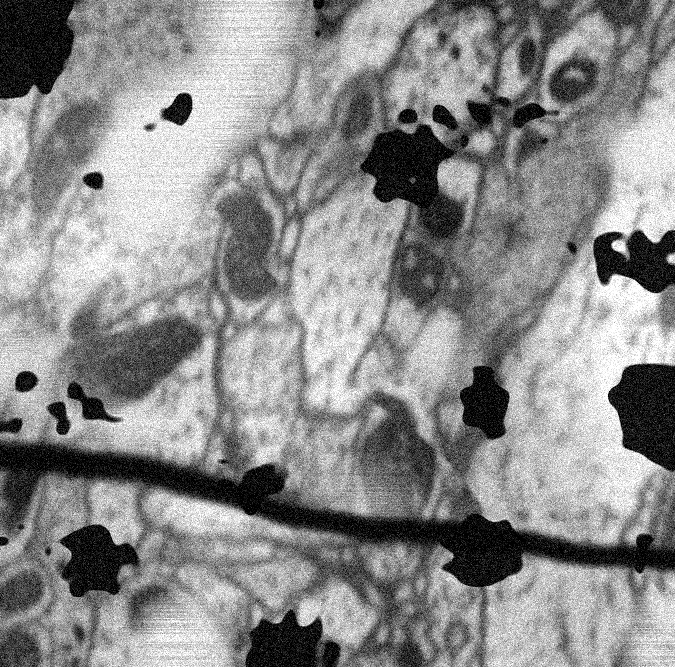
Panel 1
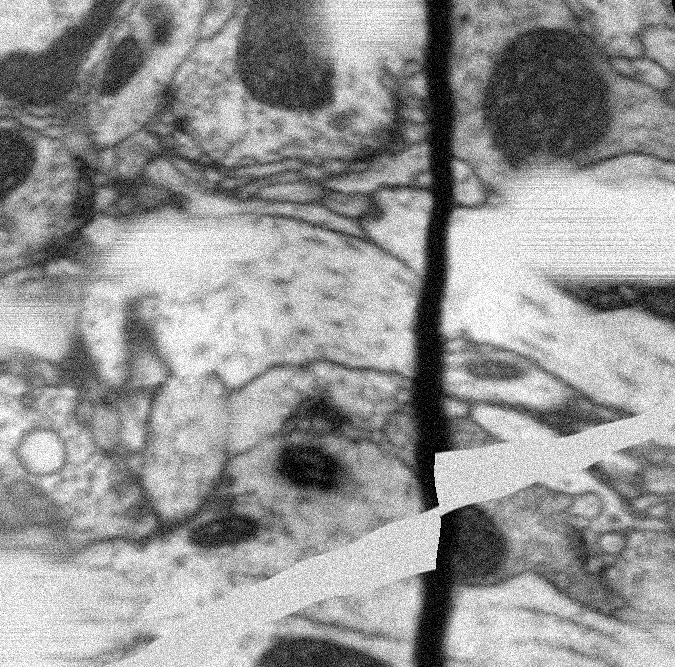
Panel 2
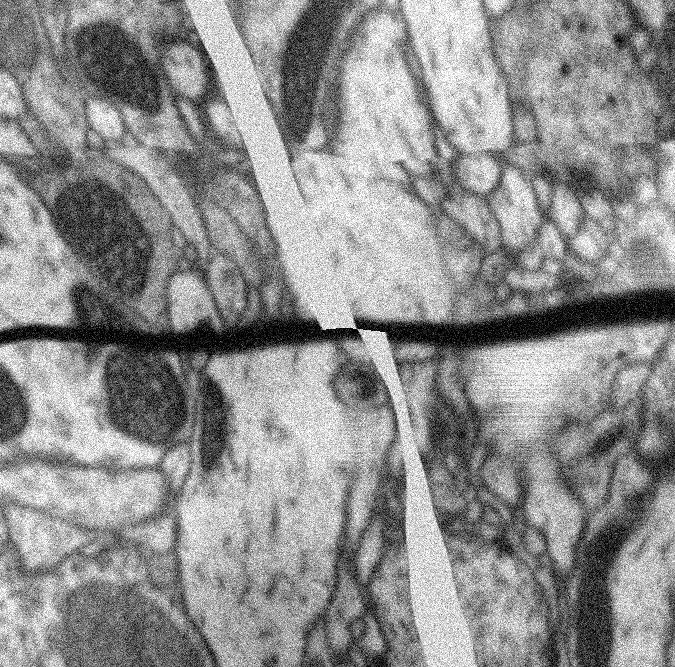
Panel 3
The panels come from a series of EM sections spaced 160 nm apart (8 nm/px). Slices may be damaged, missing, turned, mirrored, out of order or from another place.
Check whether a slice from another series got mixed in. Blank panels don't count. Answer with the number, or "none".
none

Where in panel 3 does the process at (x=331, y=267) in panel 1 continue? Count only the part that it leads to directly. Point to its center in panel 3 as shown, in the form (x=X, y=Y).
(x=251, y=546)

